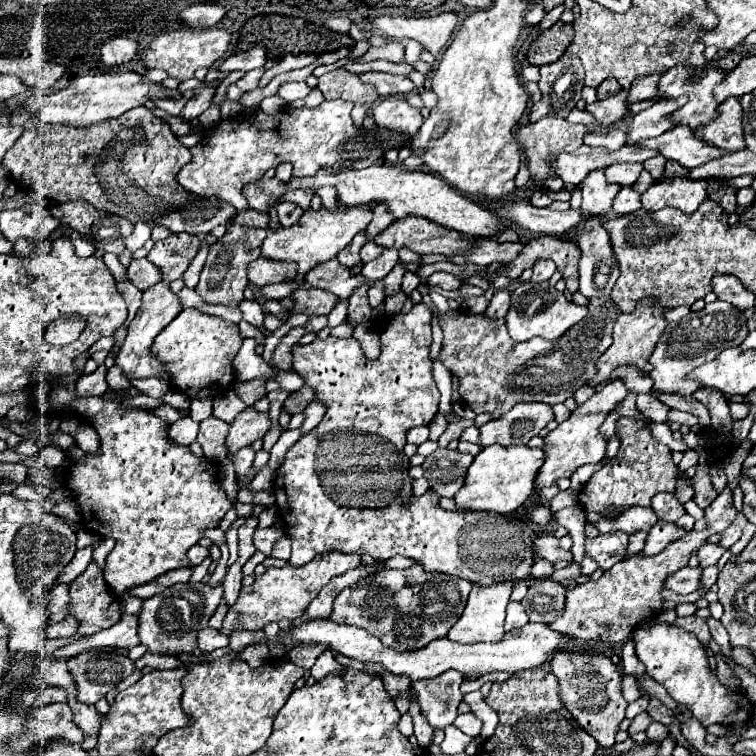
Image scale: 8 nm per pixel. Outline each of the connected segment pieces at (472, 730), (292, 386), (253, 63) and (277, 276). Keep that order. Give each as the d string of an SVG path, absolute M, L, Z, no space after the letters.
M465 713L465 715L459 715L459 717L455 719L455 727L461 729L461 731L463 731L465 735L469 735L469 737L477 737L479 731L481 731L481 727L483 727L483 723L481 723L481 719L477 719L473 713Z
M283 371L281 375L277 375L277 381L285 385L285 389L289 389L290 392L298 391L304 386L303 379L297 373L289 373L289 371Z
M255 45L253 49L249 51L243 51L243 53L235 53L231 55L229 59L225 59L221 63L221 71L225 75L229 75L231 71L235 69L241 69L241 71L251 71L251 69L257 69L257 67L263 67L267 61L267 51L265 51L265 45Z
M267 257L251 262L247 267L247 277L253 285L265 287L271 283L283 283L293 281L297 275L297 265L287 261L273 261Z

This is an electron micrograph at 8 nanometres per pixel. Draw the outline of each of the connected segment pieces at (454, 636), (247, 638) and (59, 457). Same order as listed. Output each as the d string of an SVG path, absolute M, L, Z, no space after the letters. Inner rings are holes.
M493 583L487 587L473 585L467 607L447 637L459 643L503 639L505 607L509 603L513 585L515 583Z
M235 631L231 633L231 643L229 647L237 653L241 649L245 649L247 645L253 645L253 643L265 643L265 633L263 631Z
M43 445L41 447L41 457L45 461L47 467L59 467L63 461L65 461L65 451L55 447L55 445Z

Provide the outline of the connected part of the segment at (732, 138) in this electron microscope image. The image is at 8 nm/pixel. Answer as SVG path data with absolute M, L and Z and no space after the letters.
M731 97L719 105L717 119L713 119L709 125L701 127L697 131L697 137L703 137L703 141L707 141L709 145L723 149L727 153L741 151L741 149L745 149L741 117L743 117L743 111L741 111L739 99Z

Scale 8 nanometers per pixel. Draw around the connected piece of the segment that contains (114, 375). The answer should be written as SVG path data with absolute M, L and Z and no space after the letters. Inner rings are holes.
M117 365L112 366L107 371L106 381L109 389L113 391L128 389L131 386L130 381Z

